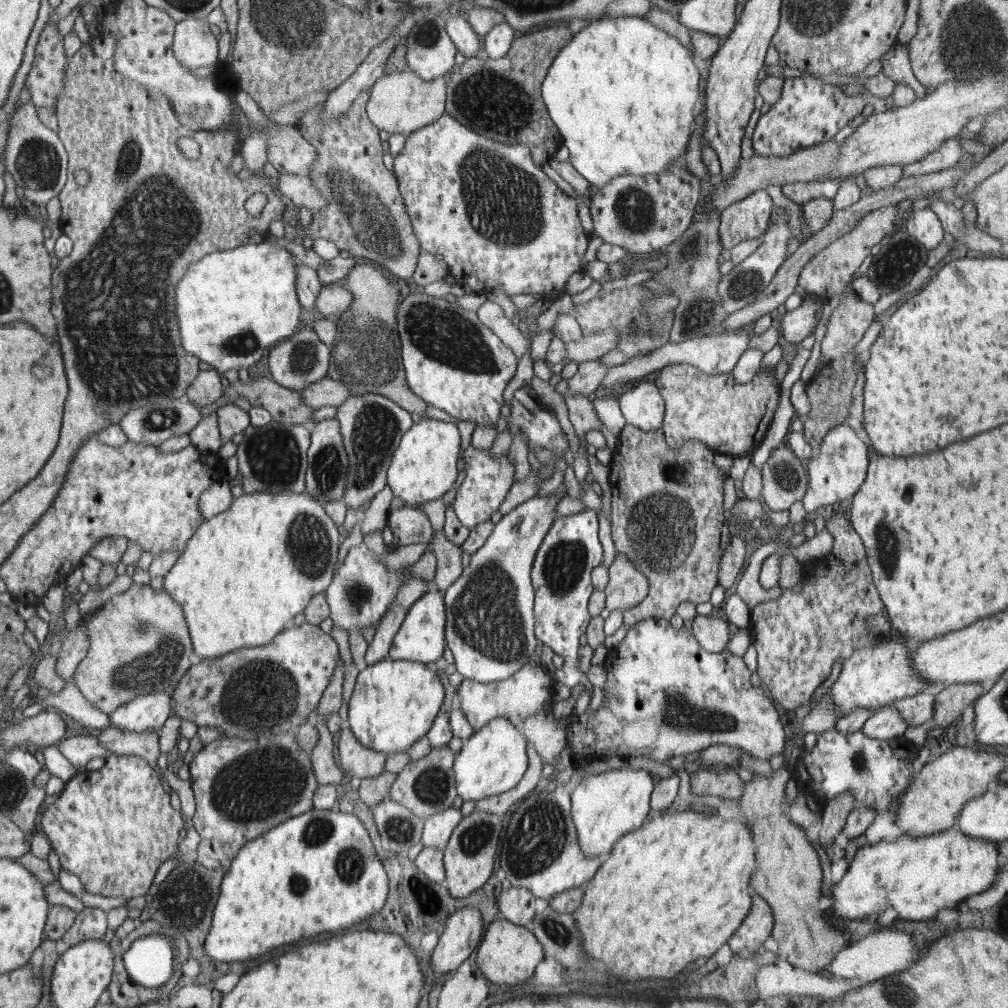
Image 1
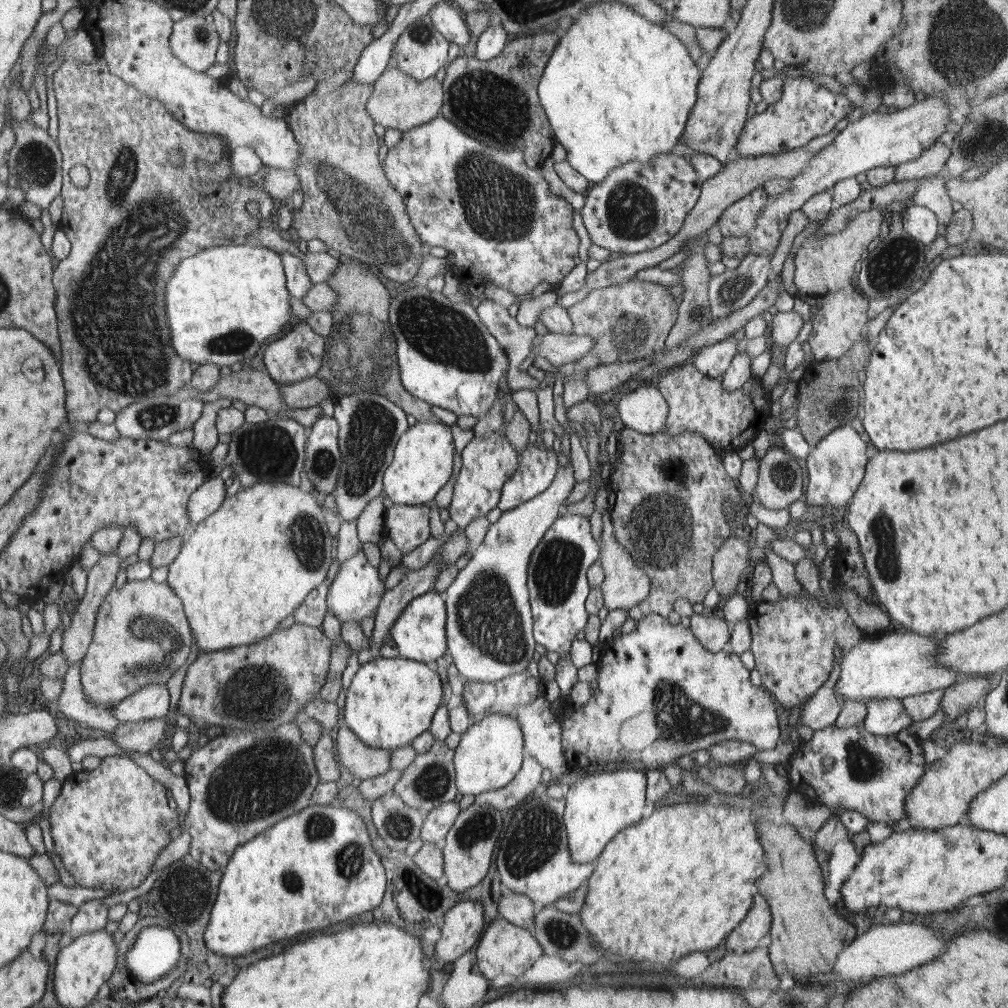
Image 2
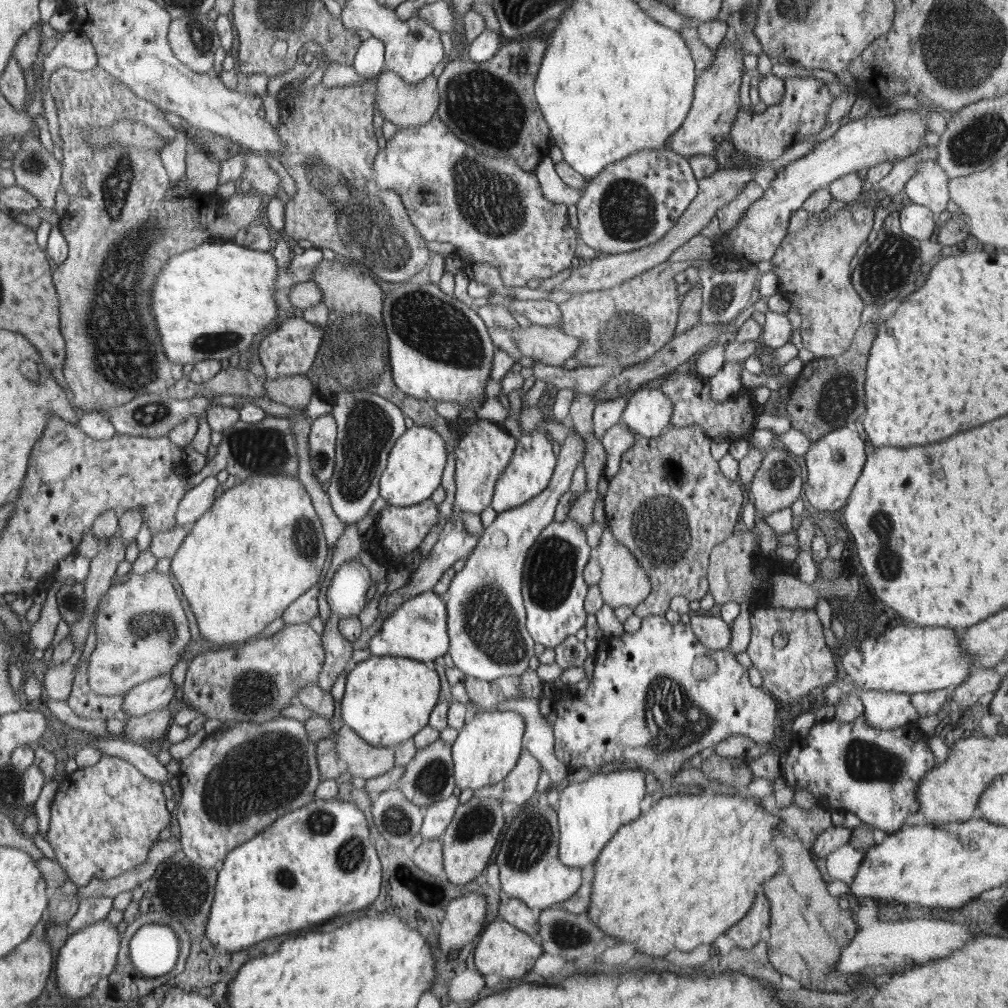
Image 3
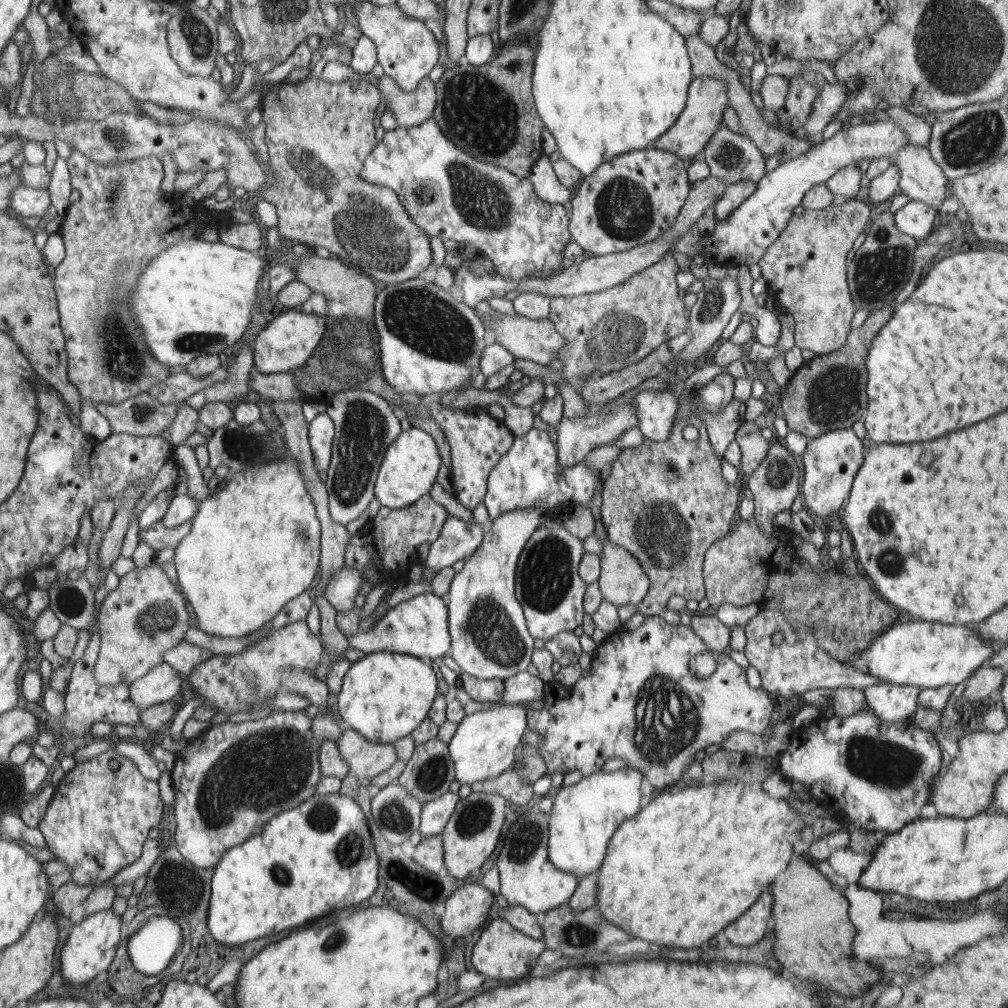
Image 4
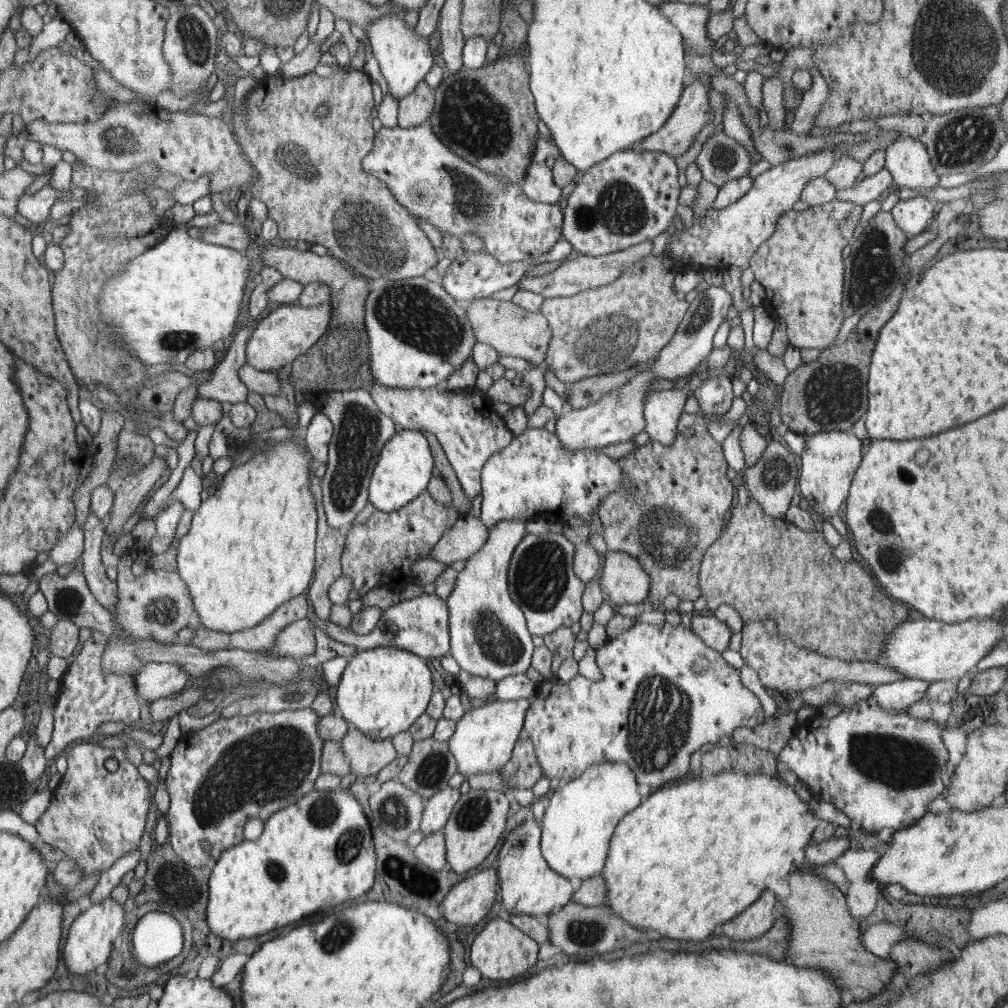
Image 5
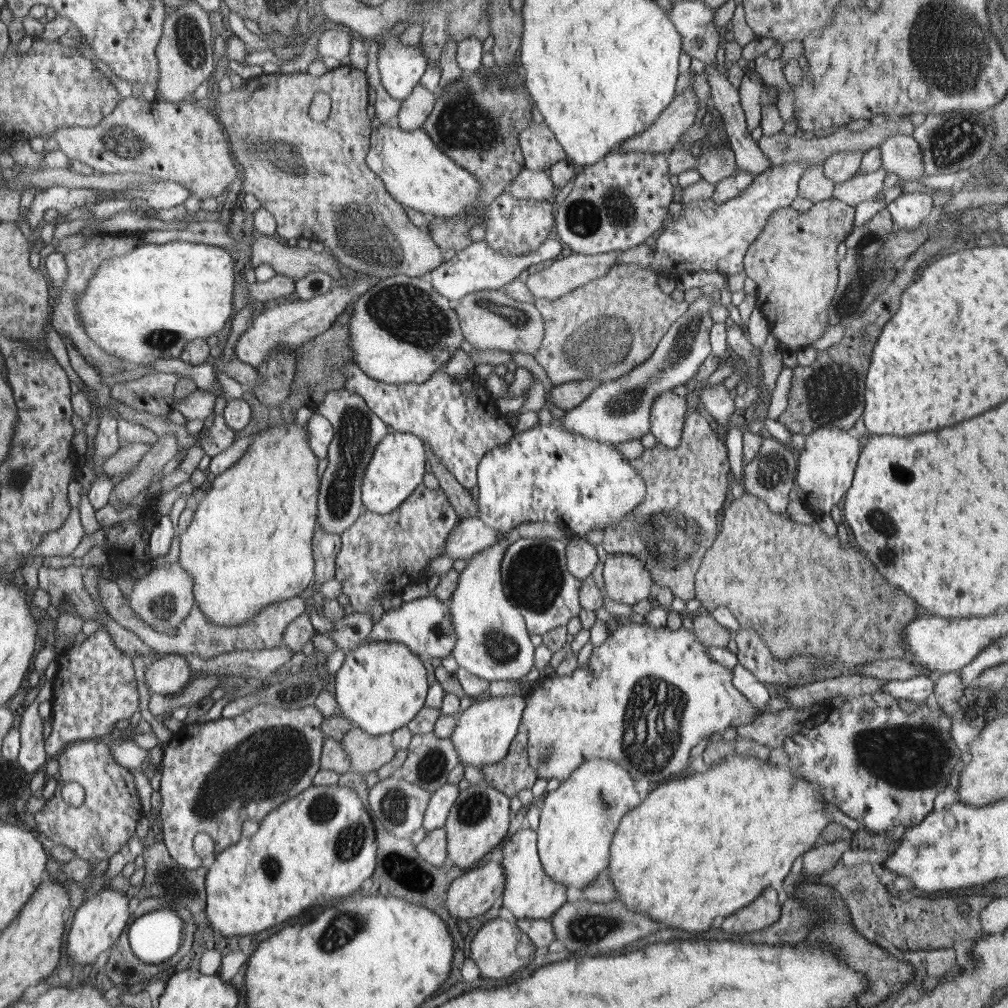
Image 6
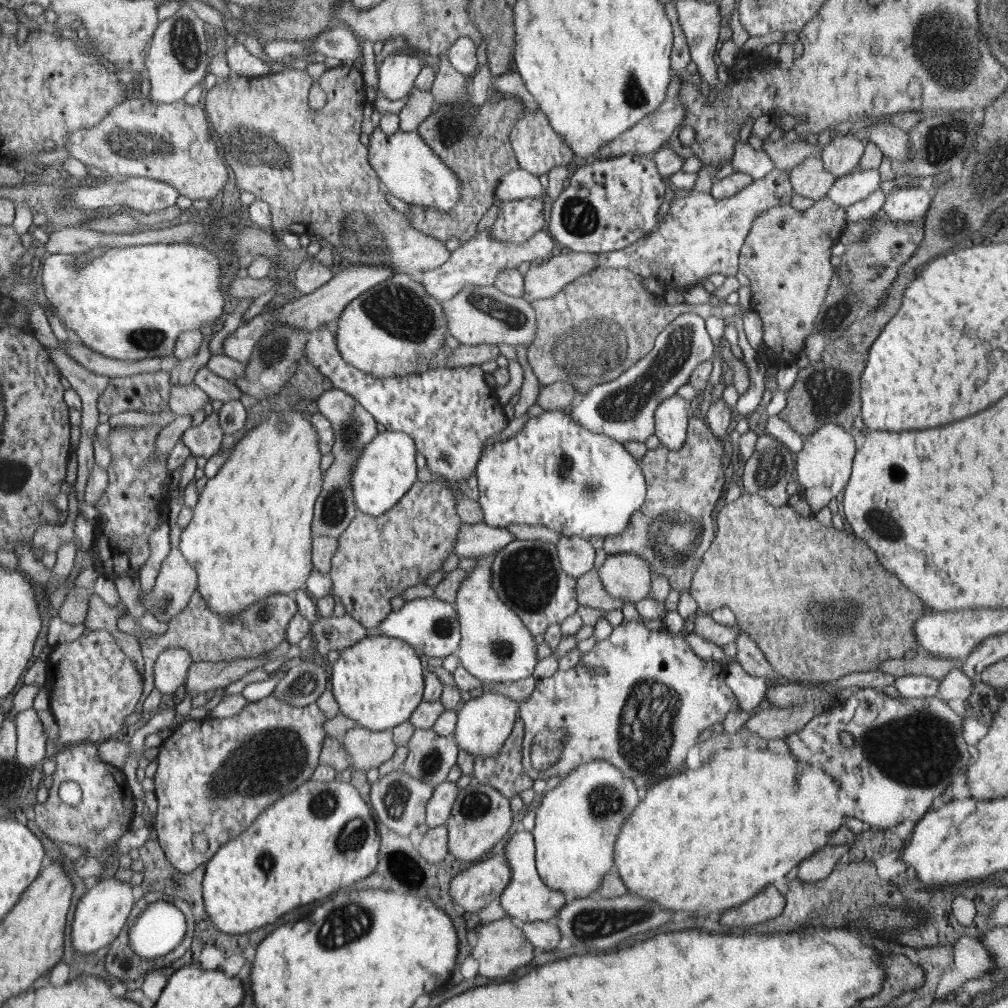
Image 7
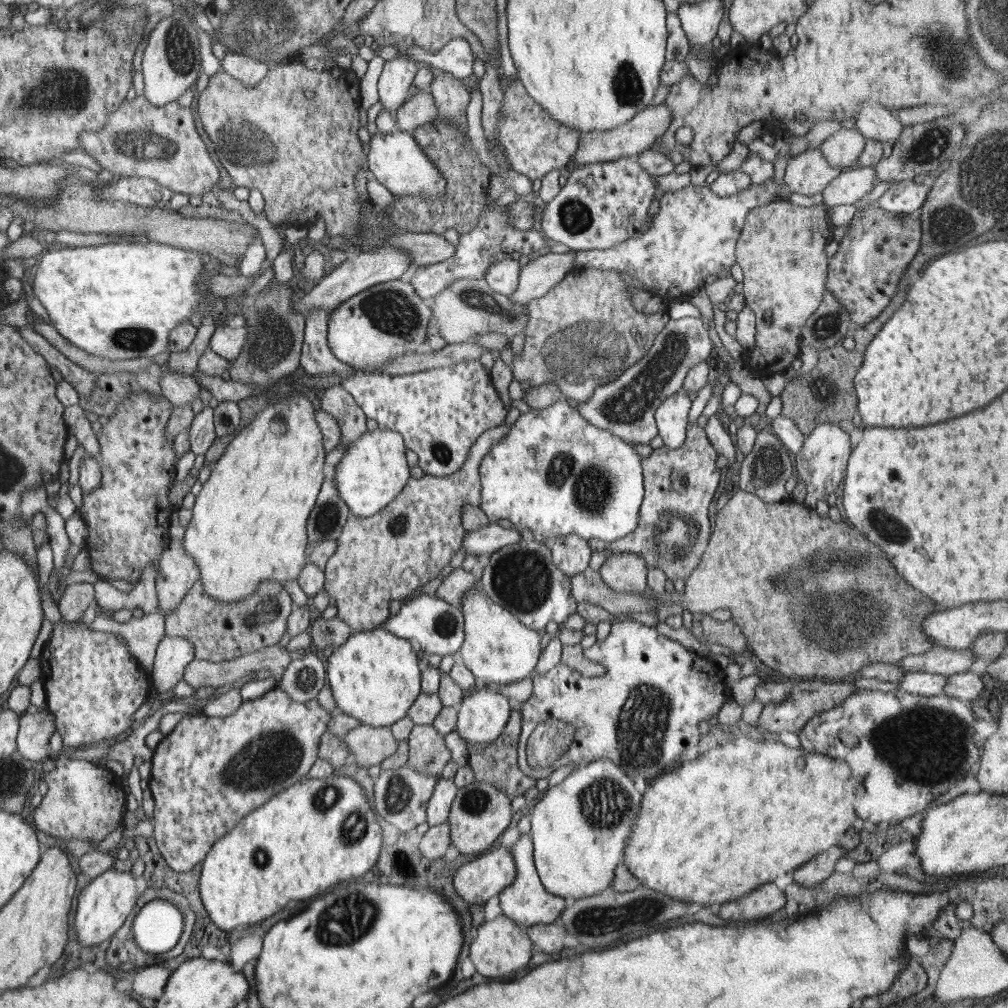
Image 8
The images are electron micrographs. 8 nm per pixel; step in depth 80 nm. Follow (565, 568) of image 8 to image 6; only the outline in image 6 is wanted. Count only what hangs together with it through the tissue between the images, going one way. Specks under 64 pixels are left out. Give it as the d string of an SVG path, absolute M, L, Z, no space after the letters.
M574 537L567 540L566 566L570 574L582 581L591 576L597 563L597 551L586 538Z

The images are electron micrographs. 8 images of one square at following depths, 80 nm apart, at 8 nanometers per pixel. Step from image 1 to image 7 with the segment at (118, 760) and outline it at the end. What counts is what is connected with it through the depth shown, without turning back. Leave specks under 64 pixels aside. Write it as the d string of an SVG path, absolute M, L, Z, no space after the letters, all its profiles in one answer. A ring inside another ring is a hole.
M86 742L59 750L55 755L56 771L48 777L49 797L44 803L36 803L32 822L58 844L74 844L86 851L86 855L101 856L102 851L119 841L128 829L134 814L134 798L126 784L121 769L104 762L98 756L99 744ZM72 781L82 788L82 802L76 806L64 804L58 796L61 782Z

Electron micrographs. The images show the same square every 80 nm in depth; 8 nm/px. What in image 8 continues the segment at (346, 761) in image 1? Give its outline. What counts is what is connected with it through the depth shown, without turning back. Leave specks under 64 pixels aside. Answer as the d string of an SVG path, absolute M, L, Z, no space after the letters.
M360 725L349 730L344 736L349 753L357 757L357 761L363 765L380 765L381 762L392 756L399 745L393 735L391 727Z

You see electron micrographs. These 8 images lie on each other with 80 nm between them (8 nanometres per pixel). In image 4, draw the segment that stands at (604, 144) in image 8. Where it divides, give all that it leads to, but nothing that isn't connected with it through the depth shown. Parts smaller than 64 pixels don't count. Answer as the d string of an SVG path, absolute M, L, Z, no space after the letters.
M694 78L690 82L686 108L682 114L661 137L654 143L653 148L664 150L678 156L680 159L697 159L704 153L706 143L717 133L723 114L729 107L730 101L726 86L716 78Z

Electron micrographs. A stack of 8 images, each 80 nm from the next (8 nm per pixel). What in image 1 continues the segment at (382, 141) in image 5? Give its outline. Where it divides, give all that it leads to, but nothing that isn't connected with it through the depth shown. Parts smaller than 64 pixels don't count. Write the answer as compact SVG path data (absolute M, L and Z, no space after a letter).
M446 112L436 122L419 128L407 137L404 149L400 151L400 155L393 160L392 164L404 198L405 209L409 213L413 226L413 233L419 240L422 250L434 255L442 254L442 260L448 265L449 274L454 277L454 282L456 286L461 287L461 291L487 293L494 289L500 289L508 296L540 294L546 299L556 300L565 295L566 282L570 276L586 270L586 264L582 260L584 260L584 254L588 248L589 232L584 230L581 223L577 200L564 193L558 184L542 171L541 167L537 167L532 162L530 148L526 144L506 146L506 144L500 143L490 140L490 138L484 138L481 134L466 128Z

